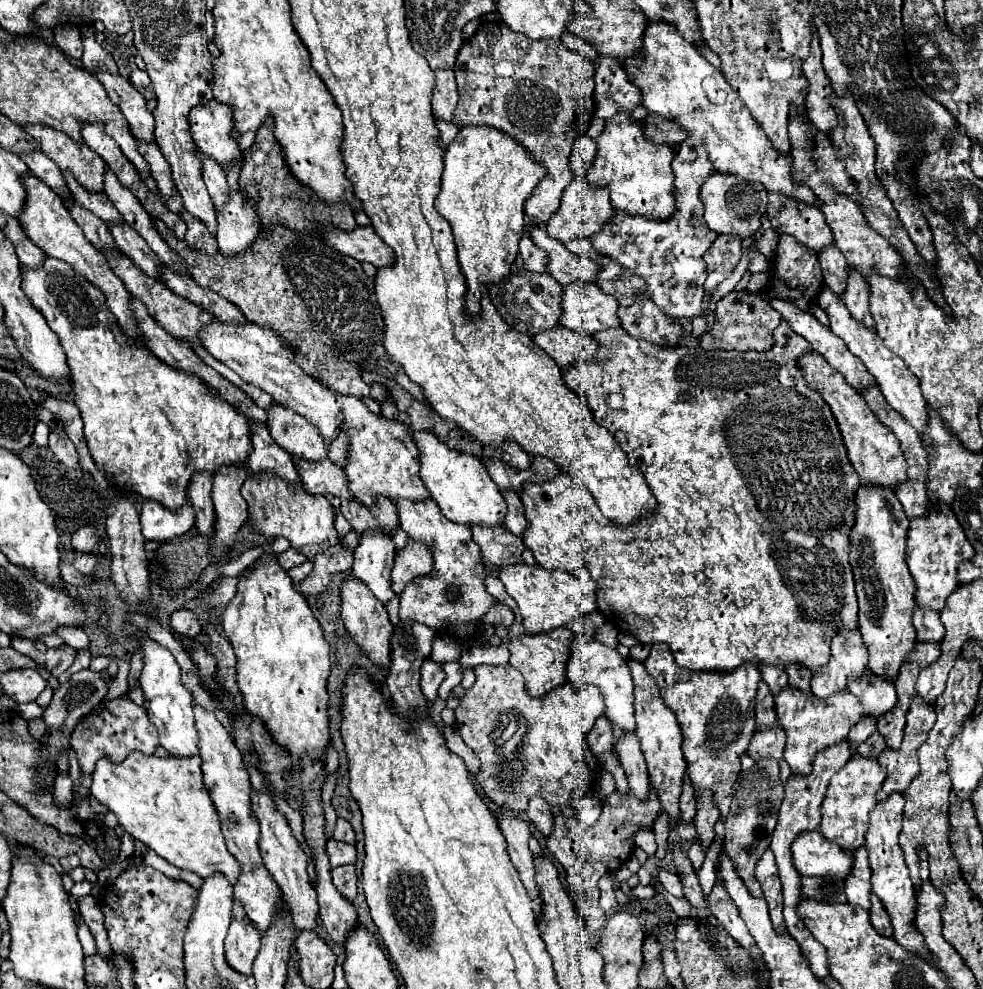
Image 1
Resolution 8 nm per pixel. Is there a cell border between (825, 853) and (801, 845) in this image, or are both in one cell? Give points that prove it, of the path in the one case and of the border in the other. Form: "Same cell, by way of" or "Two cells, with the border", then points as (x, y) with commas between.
Same cell, by way of (813, 848)

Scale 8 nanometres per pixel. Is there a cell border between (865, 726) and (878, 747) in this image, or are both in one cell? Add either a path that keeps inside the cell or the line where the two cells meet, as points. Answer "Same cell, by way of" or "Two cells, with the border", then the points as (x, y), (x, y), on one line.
Two cells, with the border (857, 753), (858, 746), (862, 742), (868, 740), (868, 738), (870, 738), (870, 736), (872, 736), (872, 734), (874, 734), (874, 732), (877, 731)

